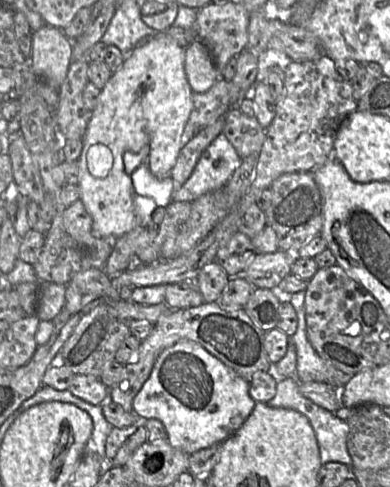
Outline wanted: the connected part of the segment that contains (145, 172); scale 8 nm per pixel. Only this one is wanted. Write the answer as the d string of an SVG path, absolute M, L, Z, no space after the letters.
M148 156L131 174L137 195L152 198L158 207L167 207L173 201L174 183L171 177L159 179L148 167Z

